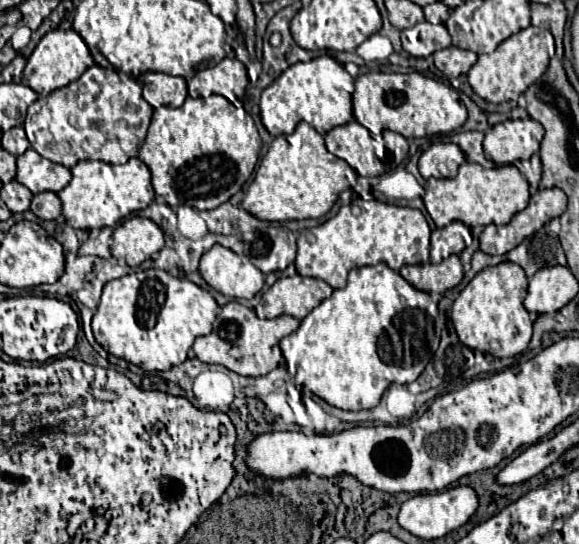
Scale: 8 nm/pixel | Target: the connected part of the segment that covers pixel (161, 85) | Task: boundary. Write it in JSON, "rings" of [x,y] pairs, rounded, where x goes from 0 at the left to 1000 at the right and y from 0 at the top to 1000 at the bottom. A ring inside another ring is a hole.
{"rings":[[[250,132],[244,140],[247,180],[264,195],[295,195],[306,199],[323,180],[323,154],[316,143],[302,143],[278,132]]]}

